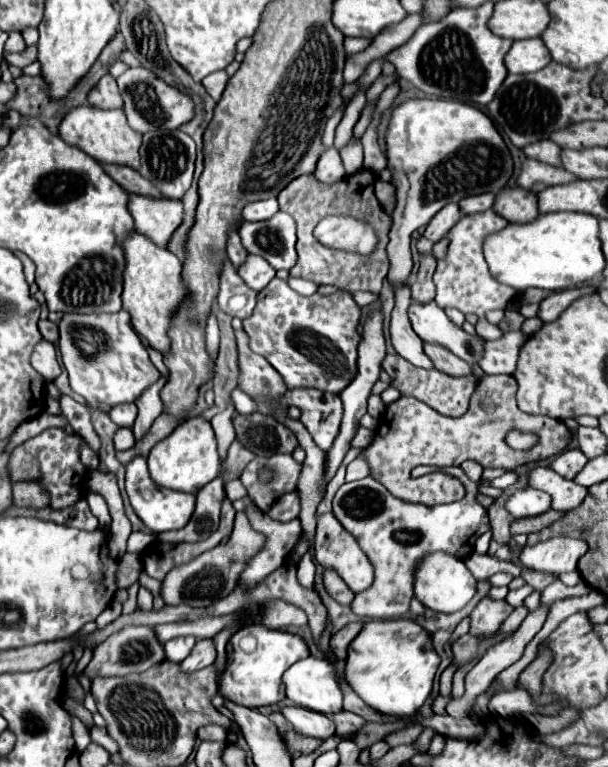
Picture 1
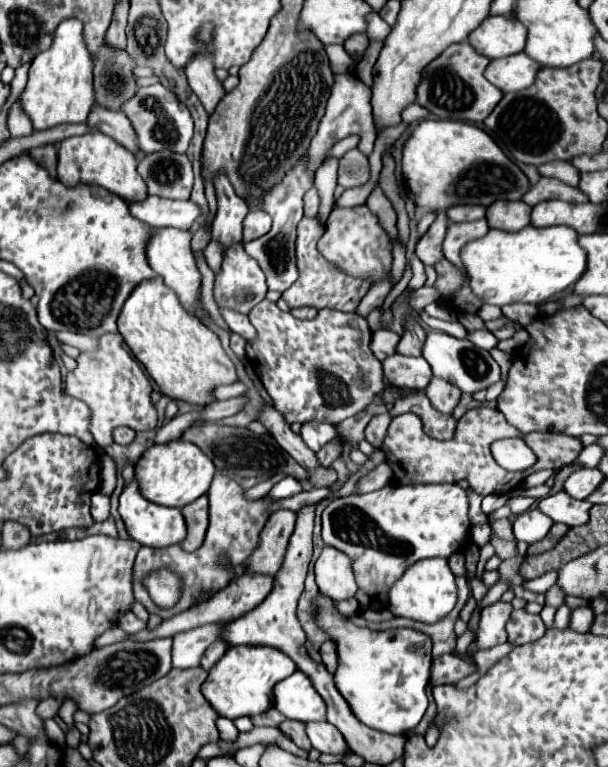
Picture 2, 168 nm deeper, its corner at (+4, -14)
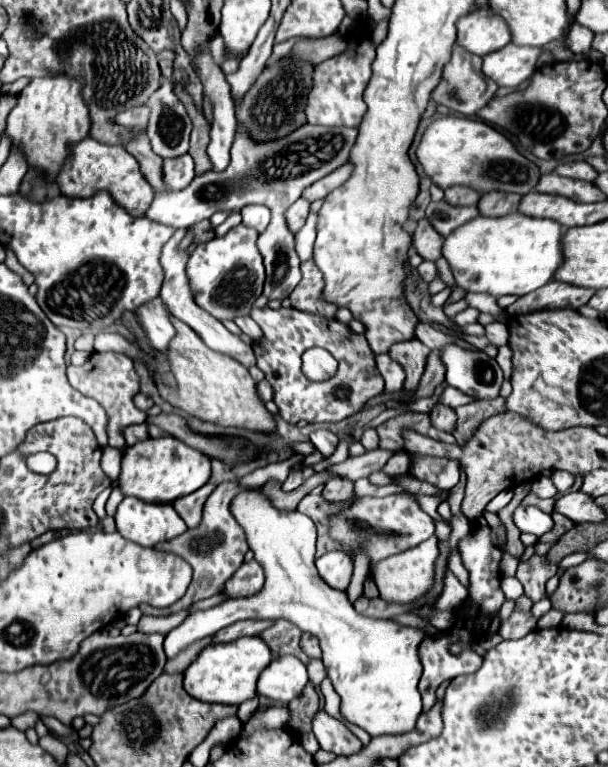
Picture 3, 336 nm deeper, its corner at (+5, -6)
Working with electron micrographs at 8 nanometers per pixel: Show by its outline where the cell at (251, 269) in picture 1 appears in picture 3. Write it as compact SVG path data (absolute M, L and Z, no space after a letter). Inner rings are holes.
M239 224L225 236L199 244L187 262L189 288L197 306L201 306L205 312L209 312L213 318L219 318L221 322L235 320L237 316L249 316L255 300L263 292L265 268L263 258L257 250L257 238L257 230Z

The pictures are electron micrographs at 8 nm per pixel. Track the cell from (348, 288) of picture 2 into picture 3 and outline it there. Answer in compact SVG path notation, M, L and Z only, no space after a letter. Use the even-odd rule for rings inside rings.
M313 260L301 264L303 280L299 286L291 292L289 300L295 310L309 312L309 314L321 314L321 316L335 316L337 308L333 304L327 304L321 300L321 290L323 290L323 274L315 266Z

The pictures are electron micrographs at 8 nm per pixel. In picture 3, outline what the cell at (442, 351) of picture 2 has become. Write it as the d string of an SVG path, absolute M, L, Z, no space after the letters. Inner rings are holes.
M445 344L441 358L447 368L445 382L449 386L459 388L475 400L493 400L499 396L503 372L483 350L469 352L457 344Z

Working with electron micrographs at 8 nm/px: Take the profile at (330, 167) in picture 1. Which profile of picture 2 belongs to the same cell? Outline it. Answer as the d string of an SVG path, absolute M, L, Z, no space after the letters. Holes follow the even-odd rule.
M310 188L304 196L304 214L306 216L314 216L318 212L318 206L320 206L320 196L318 196L318 190L316 188Z

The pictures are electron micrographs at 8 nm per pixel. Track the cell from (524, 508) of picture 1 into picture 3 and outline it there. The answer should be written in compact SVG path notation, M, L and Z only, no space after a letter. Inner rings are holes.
M517 506L513 512L513 520L521 532L535 534L537 538L553 528L551 516L537 506Z

